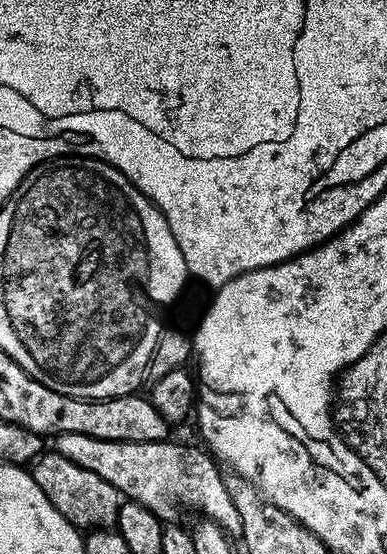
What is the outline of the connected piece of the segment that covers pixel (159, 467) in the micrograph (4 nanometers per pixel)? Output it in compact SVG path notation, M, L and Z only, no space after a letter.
M60 434L55 437L54 451L70 458L74 466L82 466L82 470L91 470L98 478L106 478L110 486L119 490L121 497L146 506L161 521L172 522L177 519L176 511L180 507L197 508L201 517L213 520L229 537L242 537L242 518L238 518L238 509L234 507L234 498L226 494L224 476L220 472L221 465L203 447L195 448L192 444L172 444L171 439L158 442L110 442L106 438L94 438L90 434Z

